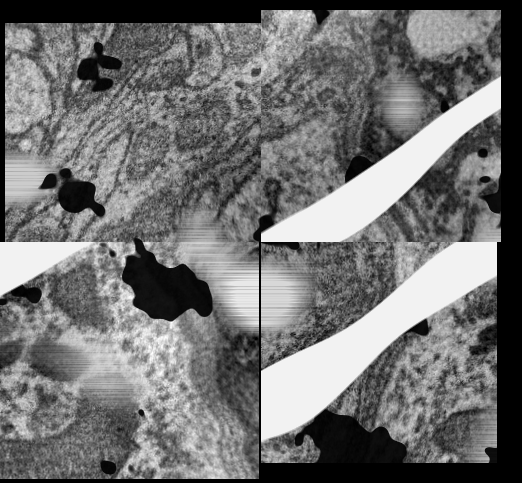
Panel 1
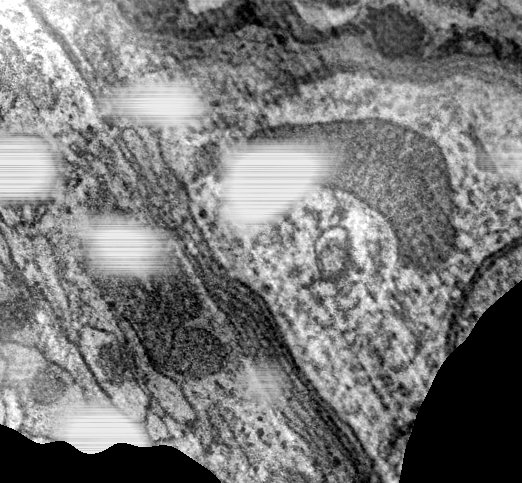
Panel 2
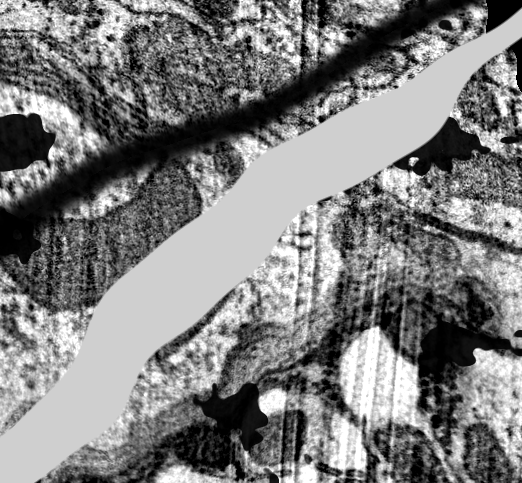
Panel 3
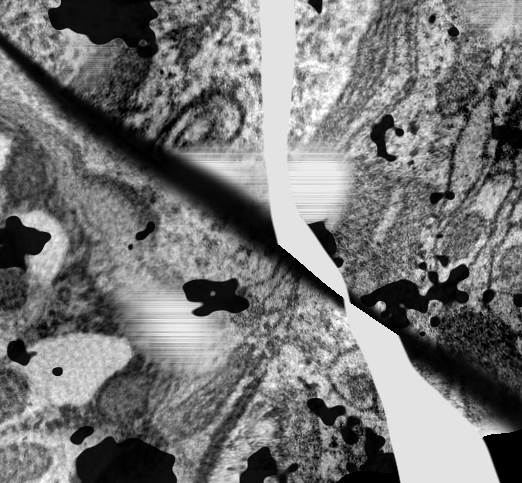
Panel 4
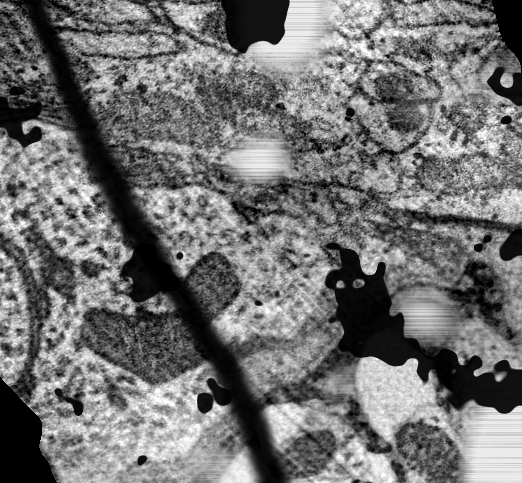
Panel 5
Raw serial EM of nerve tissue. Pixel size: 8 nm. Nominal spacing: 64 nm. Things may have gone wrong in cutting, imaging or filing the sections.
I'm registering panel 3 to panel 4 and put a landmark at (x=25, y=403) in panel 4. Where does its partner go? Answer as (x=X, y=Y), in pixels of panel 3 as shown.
(x=414, y=430)

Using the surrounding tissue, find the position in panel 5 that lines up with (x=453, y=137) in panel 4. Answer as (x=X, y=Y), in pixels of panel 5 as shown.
(x=118, y=63)

